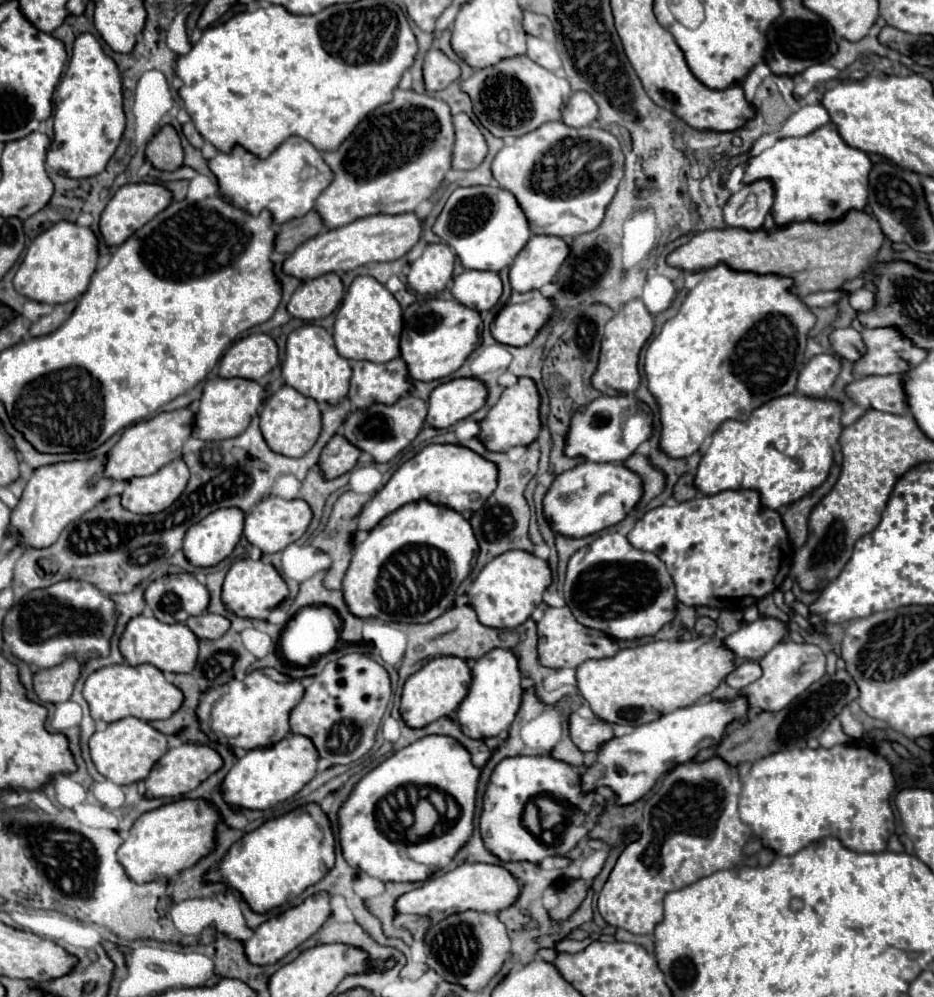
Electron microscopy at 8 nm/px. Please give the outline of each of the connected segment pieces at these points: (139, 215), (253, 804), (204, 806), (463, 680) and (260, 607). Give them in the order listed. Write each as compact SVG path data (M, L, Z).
M131 183L123 185L109 201L105 211L101 213L101 233L107 241L107 245L121 245L125 243L137 229L141 229L147 221L151 221L155 215L159 215L173 199L173 193L157 183Z
M289 733L283 741L263 747L263 749L251 749L245 757L241 757L229 775L223 781L223 797L233 807L245 807L245 809L267 809L273 807L289 797L293 797L297 791L303 789L305 783L309 783L315 777L315 769L319 763L319 753L309 737Z
M179 799L149 813L143 813L119 849L119 861L135 883L173 877L175 873L197 865L215 847L215 831L221 823L217 807L205 799Z
M435 657L421 671L411 675L403 685L401 715L409 727L423 727L439 717L449 717L457 711L471 685L471 669L461 657Z
M249 557L233 563L233 567L229 569L225 583L223 583L223 601L225 601L227 609L237 613L239 617L267 619L269 611L275 609L287 595L289 595L289 587L283 581L281 573L271 563L253 561Z

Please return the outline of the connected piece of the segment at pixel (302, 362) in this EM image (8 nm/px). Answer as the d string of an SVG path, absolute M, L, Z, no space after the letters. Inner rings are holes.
M305 325L295 329L287 339L287 351L283 361L283 377L285 383L303 393L305 397L315 399L317 403L337 405L349 391L351 365L345 357L341 357L335 349L333 337L317 325Z

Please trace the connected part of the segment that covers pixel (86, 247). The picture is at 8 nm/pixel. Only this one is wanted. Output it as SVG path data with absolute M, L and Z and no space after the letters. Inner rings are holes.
M59 221L29 245L23 263L19 265L13 285L19 295L39 303L67 303L85 293L91 273L99 261L99 241L91 227L81 227L71 221Z

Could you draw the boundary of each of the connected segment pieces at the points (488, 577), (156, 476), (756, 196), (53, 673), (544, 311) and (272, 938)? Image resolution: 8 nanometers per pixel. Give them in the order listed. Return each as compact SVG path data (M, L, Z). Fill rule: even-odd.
M519 549L507 551L487 563L473 581L469 589L469 595L473 597L471 607L475 607L477 617L479 621L483 621L483 625L497 629L513 629L515 625L523 625L531 617L533 609L543 601L543 593L547 591L551 581L551 567L545 559L539 559L533 553Z
M175 459L147 477L133 477L125 483L121 505L137 515L161 513L183 493L189 481L189 469L183 459Z
M759 179L733 193L723 209L729 227L759 229L775 199L775 189L769 179Z
M77 659L63 661L63 665L37 671L33 677L33 687L43 703L49 701L57 705L71 697L79 675L81 675L81 663Z
M531 291L525 301L509 303L501 309L491 325L491 333L503 345L523 347L533 341L553 313L555 307L551 299L543 297L539 291Z
M321 891L311 897L307 897L303 903L287 909L281 915L275 915L267 919L263 925L259 925L249 941L245 941L245 955L255 965L269 965L283 959L289 951L299 947L303 941L307 941L311 935L315 935L331 917L331 895Z

